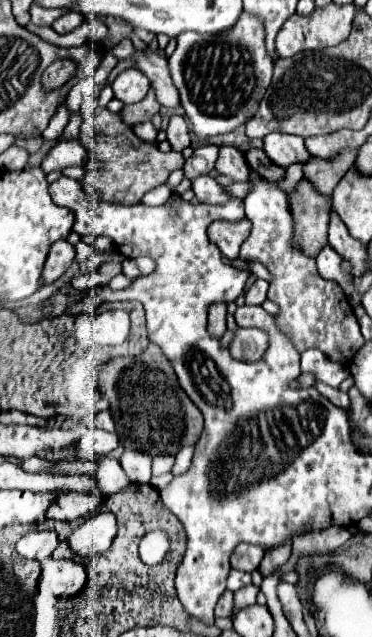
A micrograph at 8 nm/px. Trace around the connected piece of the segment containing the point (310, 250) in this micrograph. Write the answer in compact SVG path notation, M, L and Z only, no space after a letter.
M303 178L295 192L287 194L291 214L297 222L293 246L309 258L315 258L327 246L327 228L331 220L331 196L319 194L307 178Z

